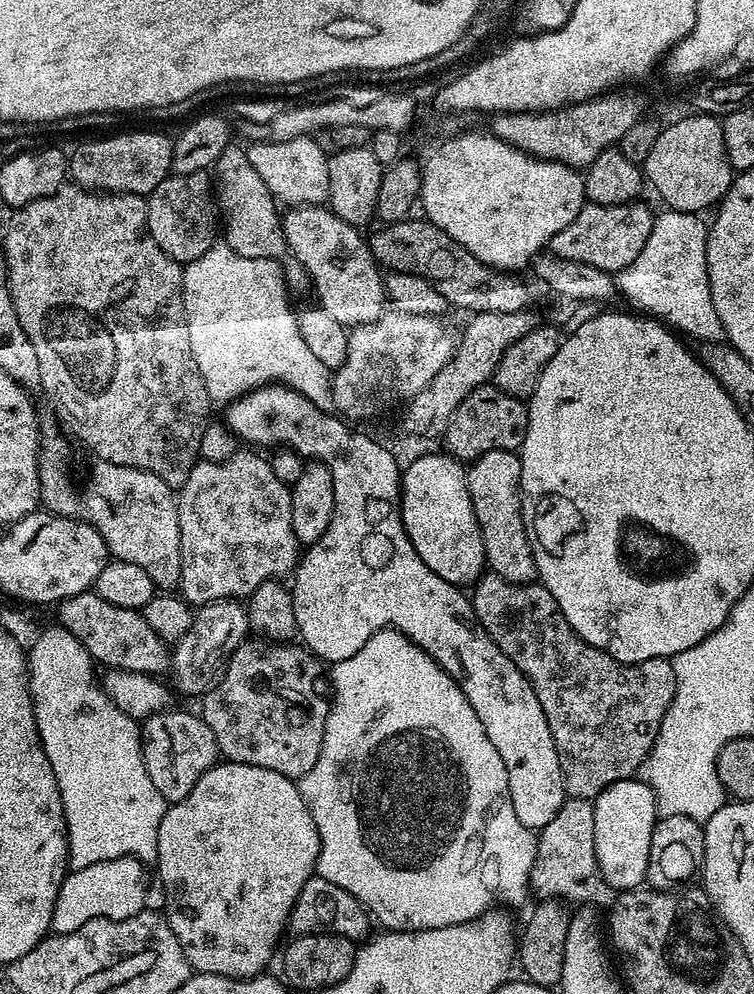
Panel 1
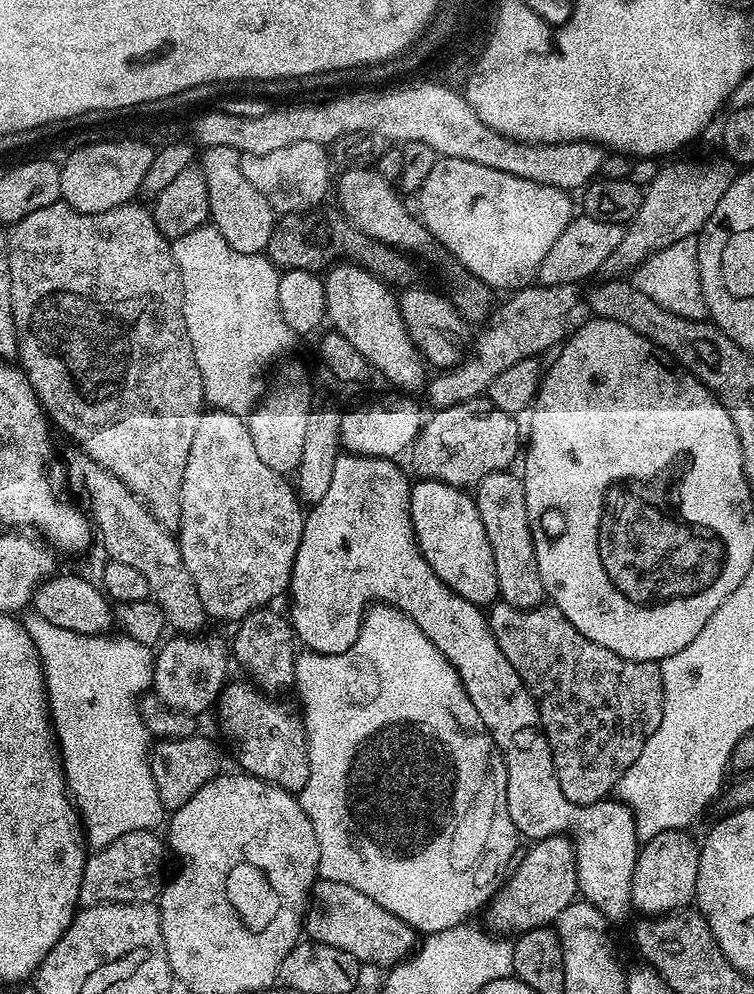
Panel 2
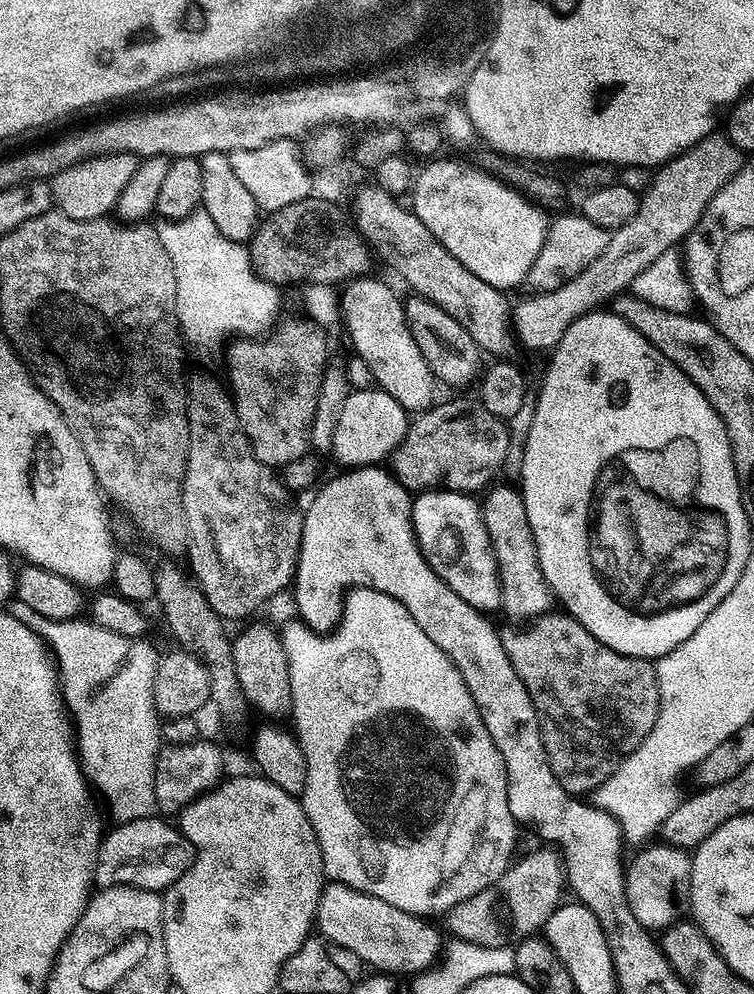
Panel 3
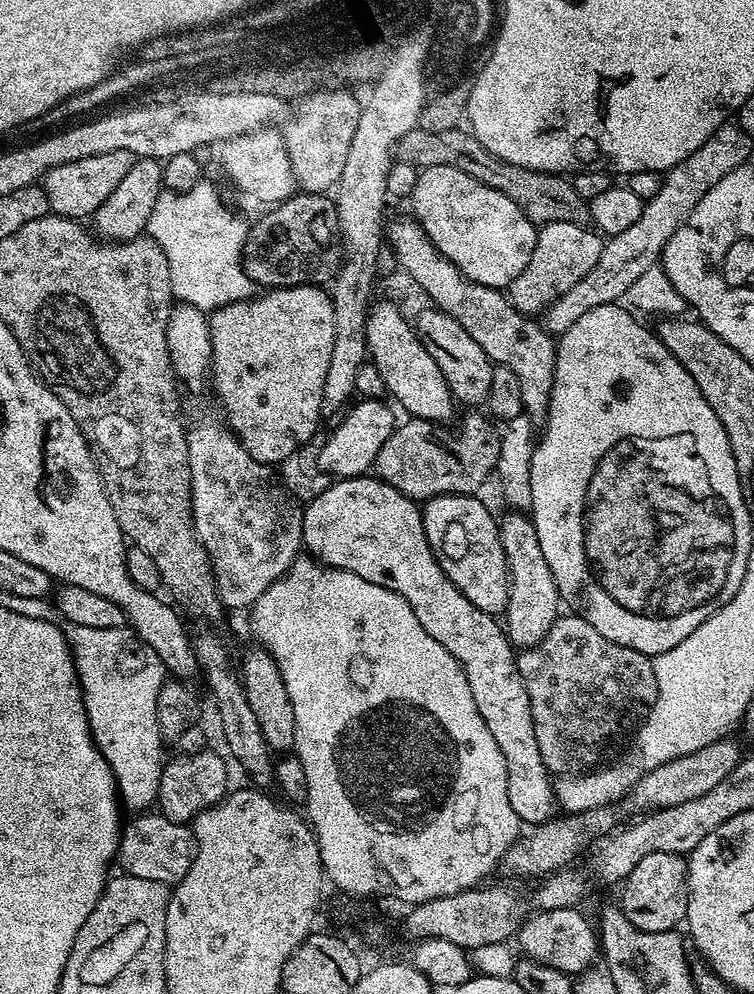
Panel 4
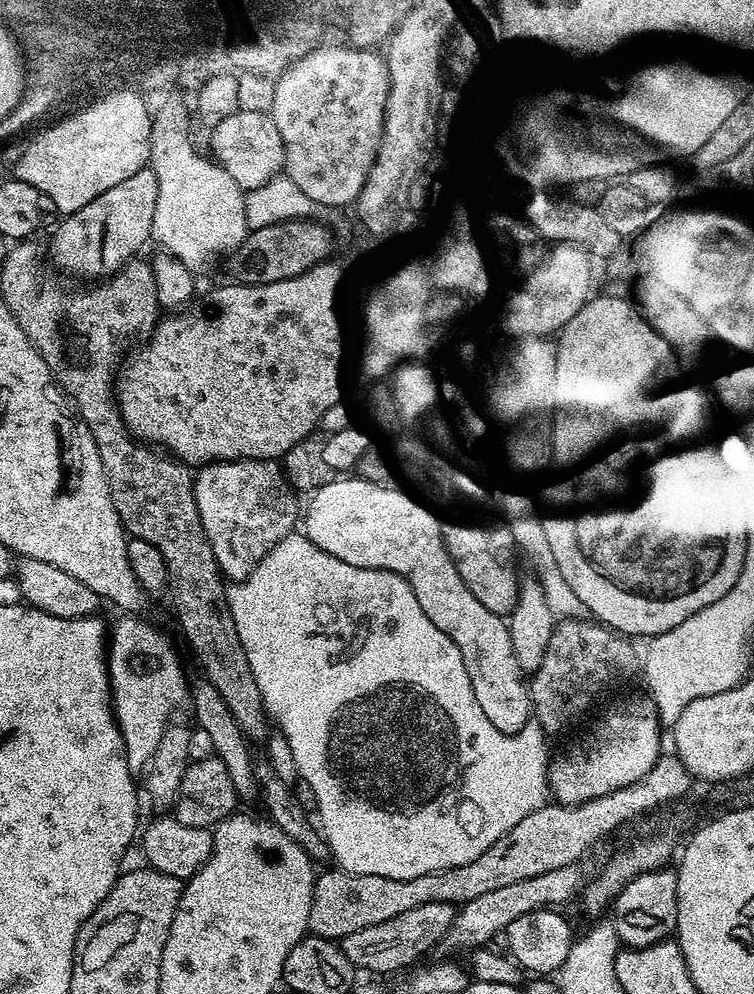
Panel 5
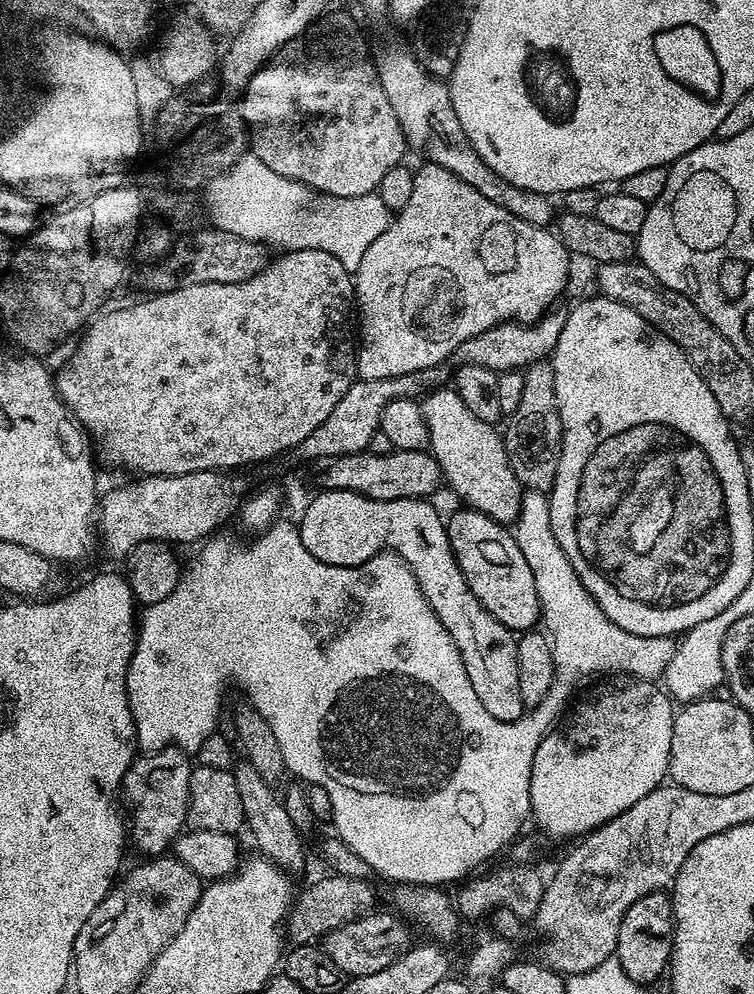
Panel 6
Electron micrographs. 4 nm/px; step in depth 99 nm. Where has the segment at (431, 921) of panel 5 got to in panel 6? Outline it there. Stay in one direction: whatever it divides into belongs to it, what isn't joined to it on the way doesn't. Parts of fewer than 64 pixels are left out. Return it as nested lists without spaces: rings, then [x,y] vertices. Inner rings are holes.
[[[372,912],[366,916],[357,917],[350,923],[344,923],[324,934],[322,938],[324,952],[334,959],[334,964],[346,976],[365,976],[377,973],[411,947],[409,925],[395,913],[378,913]]]

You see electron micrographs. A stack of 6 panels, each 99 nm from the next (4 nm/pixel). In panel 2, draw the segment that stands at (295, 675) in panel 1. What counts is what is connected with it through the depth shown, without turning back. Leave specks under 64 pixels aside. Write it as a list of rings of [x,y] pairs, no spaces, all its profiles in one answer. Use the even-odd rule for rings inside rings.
[[[233,679],[225,683],[220,699],[214,705],[220,732],[236,755],[243,771],[260,780],[278,784],[287,792],[298,794],[306,786],[310,774],[308,765],[308,733],[299,715],[291,716],[276,700],[267,700],[265,693],[255,683]],[[233,683],[233,684],[232,684]]]

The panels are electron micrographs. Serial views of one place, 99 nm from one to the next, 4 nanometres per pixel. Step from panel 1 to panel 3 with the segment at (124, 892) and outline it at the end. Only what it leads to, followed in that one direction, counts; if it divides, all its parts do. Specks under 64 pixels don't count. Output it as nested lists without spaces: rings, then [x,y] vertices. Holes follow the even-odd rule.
[[[147,816],[126,824],[119,823],[112,833],[100,842],[96,859],[94,884],[97,889],[141,888],[146,892],[163,893],[196,860],[196,848],[180,833],[175,823],[167,824],[156,816]]]

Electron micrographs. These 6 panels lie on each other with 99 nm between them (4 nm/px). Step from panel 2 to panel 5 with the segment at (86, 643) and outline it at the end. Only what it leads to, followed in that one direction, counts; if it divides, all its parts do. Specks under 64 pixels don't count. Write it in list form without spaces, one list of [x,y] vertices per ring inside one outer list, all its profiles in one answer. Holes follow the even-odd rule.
[[[124,614],[116,625],[111,625],[110,639],[106,644],[108,661],[108,683],[112,690],[112,711],[116,713],[116,725],[120,727],[120,737],[124,740],[124,753],[128,759],[128,767],[140,770],[152,759],[158,746],[158,738],[162,738],[166,725],[173,719],[172,711],[190,696],[190,680],[184,677],[184,668],[172,649],[172,644],[152,624],[140,620],[139,615]]]

